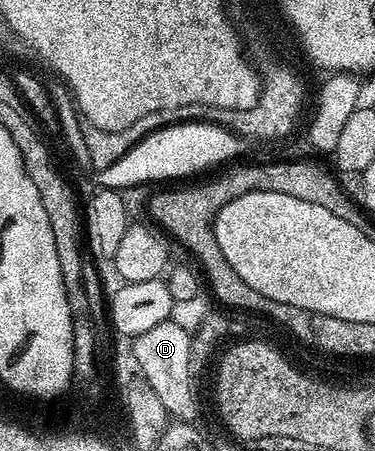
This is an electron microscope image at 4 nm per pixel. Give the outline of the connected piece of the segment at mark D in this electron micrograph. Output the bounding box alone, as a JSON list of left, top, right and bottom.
[132,321,194,421]

